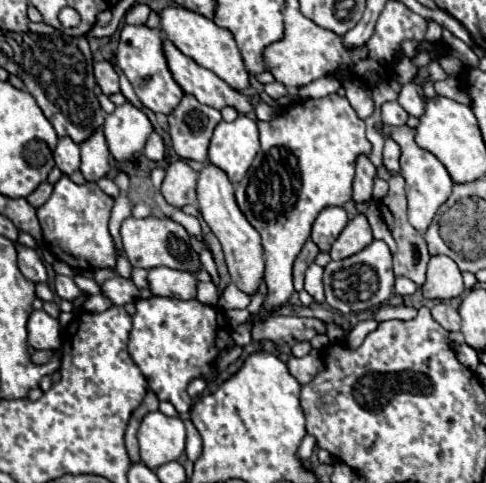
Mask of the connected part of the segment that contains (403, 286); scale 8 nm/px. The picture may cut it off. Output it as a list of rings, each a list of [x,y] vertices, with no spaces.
[[[396,277],[396,293],[398,295],[412,295],[412,293],[416,293],[416,283],[412,281],[412,279],[408,279],[408,277]]]

